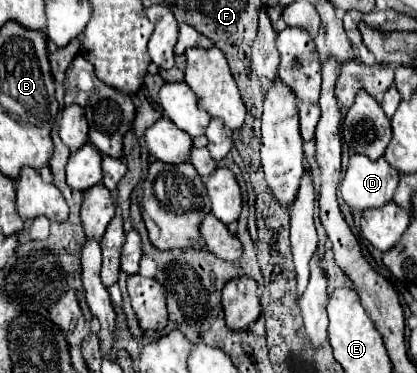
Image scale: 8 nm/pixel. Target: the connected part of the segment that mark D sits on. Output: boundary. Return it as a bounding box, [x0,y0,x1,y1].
[341,154,399,208]

